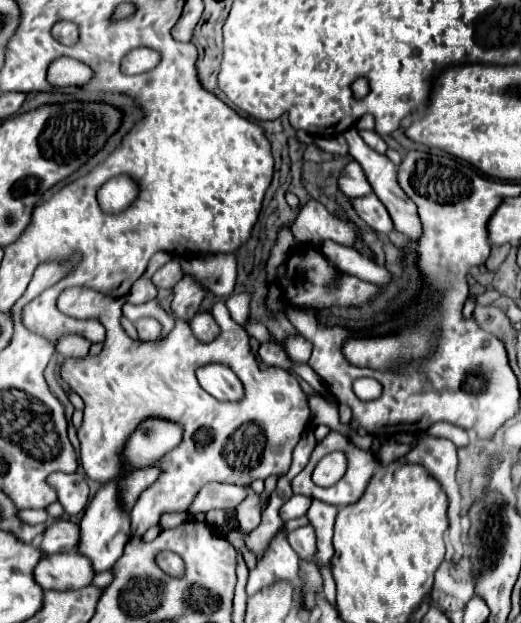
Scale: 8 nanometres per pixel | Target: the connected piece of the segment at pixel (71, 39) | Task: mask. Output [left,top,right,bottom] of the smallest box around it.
[52,21,78,45]

